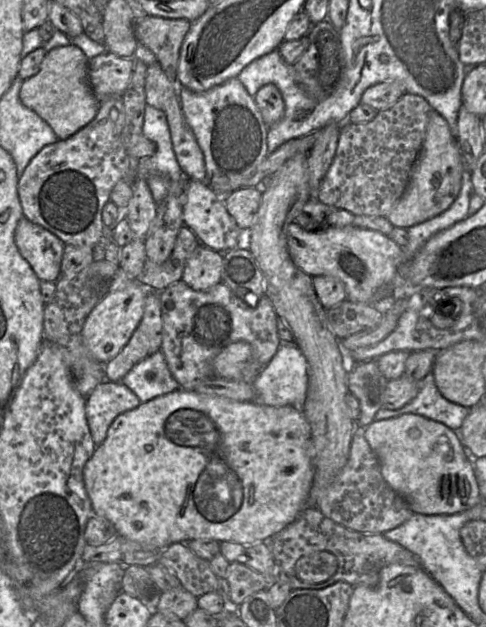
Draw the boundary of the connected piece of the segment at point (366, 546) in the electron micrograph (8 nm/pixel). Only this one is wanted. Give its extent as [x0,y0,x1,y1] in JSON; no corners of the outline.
[266,507,423,590]

